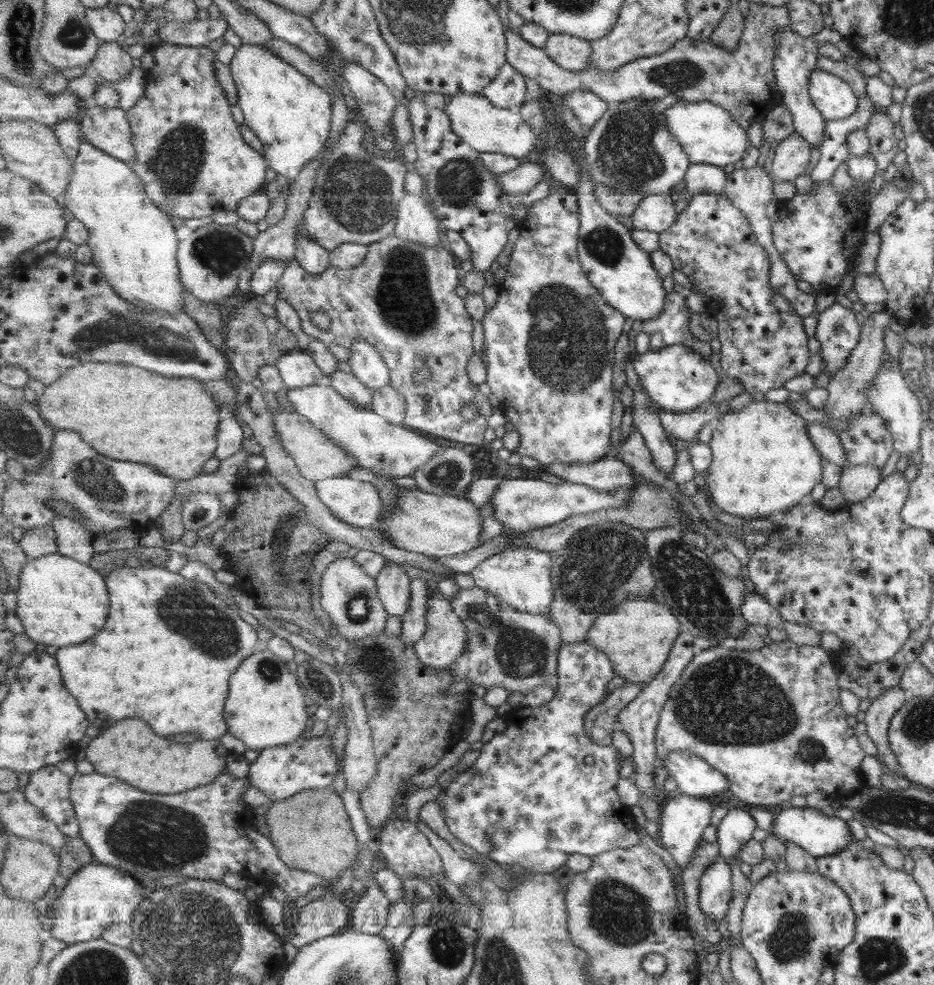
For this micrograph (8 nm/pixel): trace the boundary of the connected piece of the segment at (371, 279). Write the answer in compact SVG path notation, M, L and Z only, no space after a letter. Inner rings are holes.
M397 235L389 236L387 239L381 240L380 242L369 245L369 251L363 263L355 268L350 268L347 272L344 272L340 268L330 266L325 269L325 272L320 275L312 275L310 272L307 272L307 269L304 269L302 265L298 262L297 259L293 258L288 261L288 265L286 271L283 273L282 279L277 286L278 296L277 298L282 298L283 300L288 300L289 304L293 305L293 308L296 308L296 311L300 314L302 320L303 330L320 340L321 342L327 343L327 346L330 346L331 352L335 355L340 362L350 362L352 357L352 347L355 342L357 342L360 338L366 340L369 344L373 344L375 348L379 349L379 352L382 353L384 360L387 363L387 366L390 368L390 384L395 387L395 389L399 390L402 395L405 397L407 406L406 406L406 419L404 425L412 430L417 429L418 431L424 430L425 432L429 432L431 434L435 434L435 436L443 436L443 438L449 438L449 440L455 440L455 442L460 442L465 445L470 450L475 450L475 448L486 446L486 441L483 440L485 438L485 432L487 432L487 420L489 420L489 416L495 412L495 409L491 409L491 404L489 404L489 400L487 400L487 396L479 392L479 386L473 383L471 377L469 377L468 373L468 364L470 358L474 355L473 353L473 317L470 315L470 312L467 312L466 302L464 298L461 298L457 292L455 292L455 288L462 284L463 281L463 272L460 270L459 260L457 257L451 253L451 250L447 249L444 241L435 246L435 247L425 247L425 245L413 243L410 241L404 241L401 237L397 237ZM317 310L321 310L326 312L330 317L331 323L328 331L323 331L317 328L313 322L311 322L311 312L317 312ZM424 364L428 364L430 366L430 370L432 373L431 380L427 382L427 384L415 384L415 380L413 380L413 375L416 372L419 372L422 368L424 368ZM465 402L473 402L478 407L479 415L475 418L474 421L465 421L461 417L461 410L463 410L463 404Z

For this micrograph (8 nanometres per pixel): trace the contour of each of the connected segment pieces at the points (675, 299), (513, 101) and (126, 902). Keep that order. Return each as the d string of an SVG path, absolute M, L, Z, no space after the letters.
M671 291L667 295L666 307L661 315L654 319L636 320L629 331L631 352L637 356L635 338L644 332L648 335L650 350L657 351L663 347L681 345L695 350L695 336L689 330L691 311L686 301L687 291Z
M504 64L493 82L483 89L482 94L498 108L517 109L529 100L527 82L523 76L514 65Z
M98 862L85 866L67 880L60 898L55 901L48 935L69 946L102 938L111 925L133 923L135 911L143 899L143 886L129 872Z

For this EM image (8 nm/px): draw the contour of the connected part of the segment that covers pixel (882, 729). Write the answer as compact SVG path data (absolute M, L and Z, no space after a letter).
M896 684L886 688L877 698L872 699L865 712L865 730L876 748L876 759L883 766L884 772L895 776L902 776L896 756L891 752L887 742L889 722L895 712L903 706L909 698L909 692Z

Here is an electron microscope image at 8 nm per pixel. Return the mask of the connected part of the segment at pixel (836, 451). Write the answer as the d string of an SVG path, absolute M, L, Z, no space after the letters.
M808 422L806 424L806 435L810 438L811 444L821 457L826 458L839 468L847 466L840 447L838 433L835 430L831 430L819 423Z

